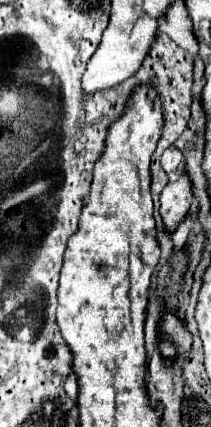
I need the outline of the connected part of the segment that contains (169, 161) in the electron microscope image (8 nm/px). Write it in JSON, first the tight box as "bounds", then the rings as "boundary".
{"bounds":[161,146,183,174],"boundary":[[[171,146],[171,148],[167,148],[167,150],[163,152],[161,166],[163,166],[163,170],[165,170],[167,174],[177,172],[177,170],[181,168],[181,162],[183,162],[183,154],[181,154],[175,146]]]}

